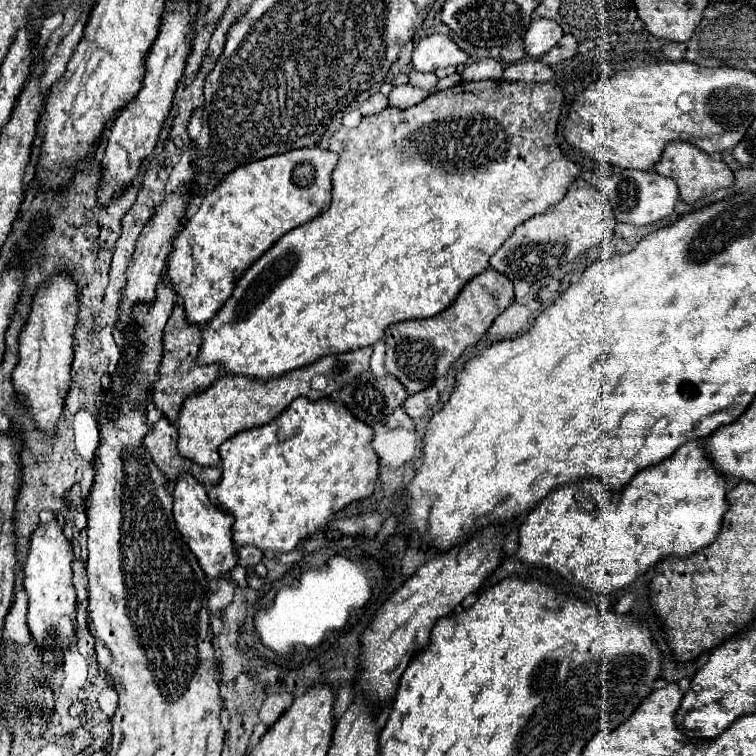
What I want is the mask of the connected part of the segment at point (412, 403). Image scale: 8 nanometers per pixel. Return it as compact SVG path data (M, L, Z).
M431 385L431 387L427 387L415 395L409 395L403 403L403 409L407 411L409 417L421 419L437 403L437 399L439 399L439 391L435 385Z

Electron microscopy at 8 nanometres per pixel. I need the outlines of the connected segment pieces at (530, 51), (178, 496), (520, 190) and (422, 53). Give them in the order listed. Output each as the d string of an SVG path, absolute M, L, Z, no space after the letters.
M537 17L531 21L527 33L523 35L523 45L525 45L527 55L539 59L551 47L555 47L561 37L563 37L563 29L555 21Z
M189 473L177 479L173 491L173 517L183 541L187 543L191 553L195 553L201 569L209 579L217 579L231 573L231 569L237 565L237 553L231 539L231 527L233 527L231 513L225 513L219 507L215 507L207 497L205 487Z
M461 81L453 89L435 93L409 109L387 107L377 115L363 117L355 129L339 127L329 139L329 149L339 155L339 163L333 171L333 201L329 209L317 215L315 219L311 219L309 223L299 225L287 235L283 235L269 251L265 251L245 271L243 279L235 285L231 299L227 299L227 303L217 311L215 319L211 319L203 327L203 343L201 343L197 361L201 365L217 363L225 373L231 373L231 375L245 375L249 379L267 381L271 377L281 377L293 369L311 365L319 357L355 351L365 345L375 345L379 339L383 339L385 329L393 323L399 323L405 319L433 317L441 313L443 309L447 309L455 301L461 287L471 277L479 275L483 269L489 267L491 255L505 243L505 239L515 231L515 227L523 223L525 219L545 213L549 207L559 203L565 197L569 185L581 173L581 167L569 161L561 153L555 141L561 97L563 97L561 89L551 83L523 83L523 81L469 83L469 81Z
M429 35L421 39L413 49L413 69L417 71L435 71L449 65L465 65L469 55L457 47L447 35Z

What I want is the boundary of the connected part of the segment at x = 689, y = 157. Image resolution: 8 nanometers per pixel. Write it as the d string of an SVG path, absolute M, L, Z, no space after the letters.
M675 141L675 143L669 143L659 159L659 163L655 165L655 171L659 175L665 175L665 177L671 177L677 181L679 185L679 195L685 203L693 205L697 199L705 197L705 195L711 195L713 191L717 189L723 189L723 187L729 187L733 185L735 177L733 177L733 171L723 163L723 161L715 161L713 157L709 157L707 153L699 151L697 147L693 147L691 143L683 143L683 141Z

